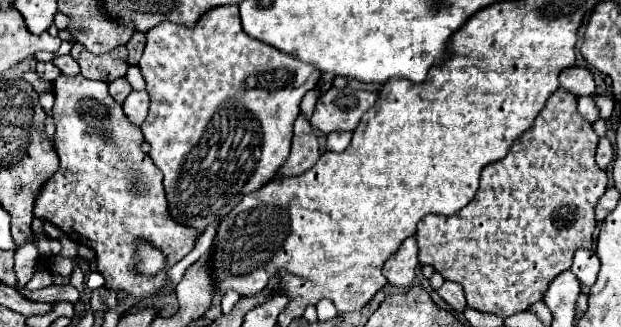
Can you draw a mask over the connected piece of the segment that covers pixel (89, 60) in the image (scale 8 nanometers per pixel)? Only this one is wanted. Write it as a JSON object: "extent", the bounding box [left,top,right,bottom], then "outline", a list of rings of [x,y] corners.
{"extent":[70,43,128,83],"outline":[[[74,43],[70,55],[78,61],[80,73],[86,75],[86,79],[98,79],[110,83],[118,77],[124,77],[128,69],[128,61],[126,61],[128,51],[124,45],[118,45],[102,55],[92,55],[80,43]]]}

